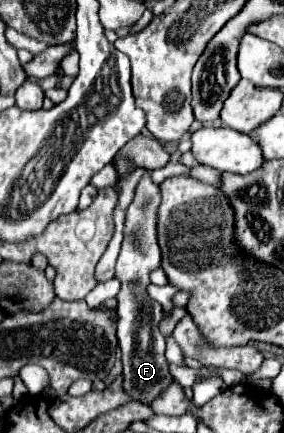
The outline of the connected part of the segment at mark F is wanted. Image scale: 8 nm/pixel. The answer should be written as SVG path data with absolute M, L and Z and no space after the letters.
M149 171L137 185L135 199L127 209L125 221L125 239L117 259L115 277L121 281L121 291L117 295L117 339L123 359L123 389L133 401L141 401L151 407L151 403L161 397L161 393L175 383L173 375L167 369L165 359L165 339L159 333L159 317L163 307L157 301L151 301L145 293L149 285L149 273L159 267L161 253L155 237L155 209L159 207L159 187L151 181Z

